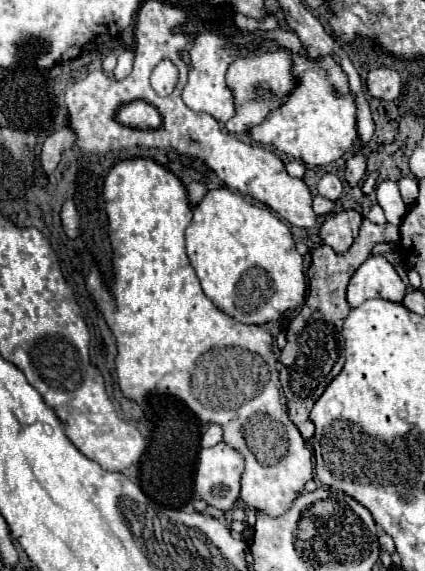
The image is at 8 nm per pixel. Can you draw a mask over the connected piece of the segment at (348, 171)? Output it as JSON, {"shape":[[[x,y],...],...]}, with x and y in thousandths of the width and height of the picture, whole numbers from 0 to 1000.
{"shape":[[[831,273],[826,280],[812,284],[812,315],[821,319],[821,326],[840,326],[854,315],[854,284],[849,273]]]}

